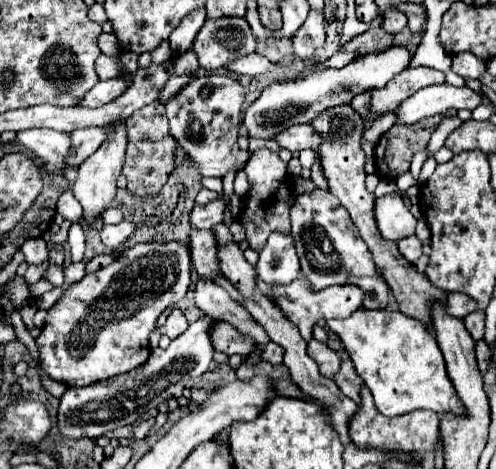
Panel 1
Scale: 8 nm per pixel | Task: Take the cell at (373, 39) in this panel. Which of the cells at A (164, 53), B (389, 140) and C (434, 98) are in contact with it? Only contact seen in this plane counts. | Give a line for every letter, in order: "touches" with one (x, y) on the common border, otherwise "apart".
A: apart
B: apart
C: apart

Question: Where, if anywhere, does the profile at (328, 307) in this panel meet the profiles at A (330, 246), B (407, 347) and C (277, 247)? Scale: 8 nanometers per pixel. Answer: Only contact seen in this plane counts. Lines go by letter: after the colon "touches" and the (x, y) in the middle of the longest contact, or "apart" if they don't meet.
A: touches (321, 288)
B: touches (346, 317)
C: touches (286, 284)

